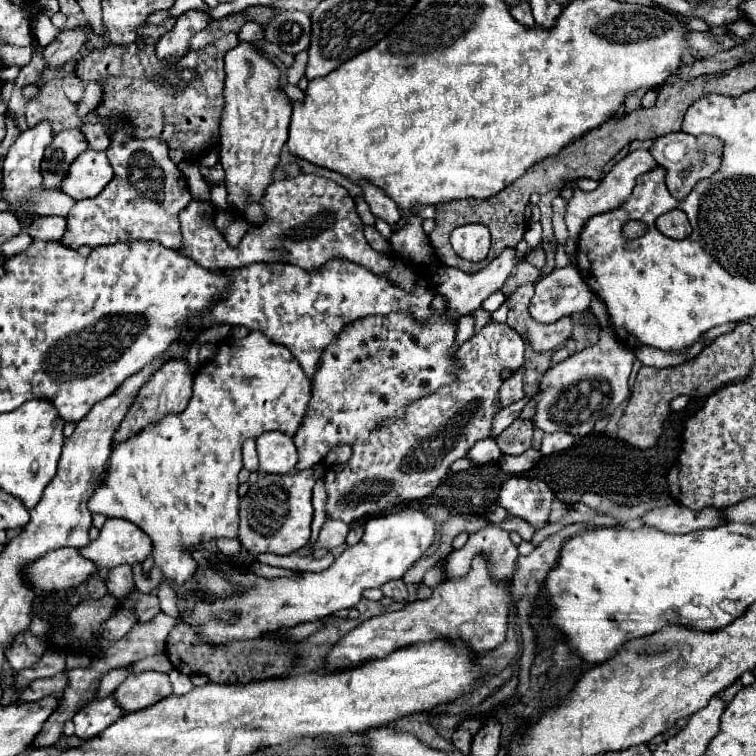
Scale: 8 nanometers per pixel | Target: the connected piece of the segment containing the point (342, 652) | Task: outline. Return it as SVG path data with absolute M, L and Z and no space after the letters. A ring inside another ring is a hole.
M478 553L472 561L470 571L458 579L446 579L432 589L430 599L412 601L400 611L382 613L358 625L350 631L336 647L326 655L326 669L338 671L360 665L370 659L382 659L394 649L430 641L434 637L464 639L474 653L486 653L498 647L506 639L508 629L508 611L512 605L510 581L496 581L490 575L490 561L484 553Z

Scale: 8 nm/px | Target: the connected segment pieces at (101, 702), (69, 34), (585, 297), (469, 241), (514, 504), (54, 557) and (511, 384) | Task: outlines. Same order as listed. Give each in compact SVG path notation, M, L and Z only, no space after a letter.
M108 695L104 699L92 699L74 715L72 721L76 725L76 735L80 739L92 739L94 735L110 727L114 721L118 721L122 715L124 711L116 703L116 697Z
M66 29L62 31L56 41L52 41L50 45L46 45L42 49L42 59L44 59L44 65L46 67L54 67L54 69L60 69L64 67L64 63L72 61L80 47L86 43L86 35L84 33L78 33L74 29Z
M574 265L554 269L536 283L536 291L530 301L530 315L538 323L558 321L564 315L584 311L590 305L592 295L594 293Z
M462 225L450 233L450 245L462 259L482 261L488 255L490 231L486 225Z
M512 475L500 489L498 503L514 517L542 527L550 515L550 503L554 499L552 489L538 479L526 479Z
M76 547L50 551L26 567L26 577L38 591L62 591L78 587L98 571L94 561L86 561Z
M522 366L503 383L499 393L500 407L508 407L508 405L519 401L525 396L523 389L524 374L525 367Z

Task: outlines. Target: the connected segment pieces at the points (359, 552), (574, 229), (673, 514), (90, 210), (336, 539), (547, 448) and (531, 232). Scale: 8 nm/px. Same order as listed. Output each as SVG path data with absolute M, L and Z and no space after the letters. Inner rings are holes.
M404 507L402 511L368 519L366 521L366 527L364 527L364 537L360 539L360 543L356 543L354 547L348 547L334 561L334 565L330 569L326 569L326 571L320 571L320 573L300 573L298 577L290 577L290 579L288 577L262 579L262 577L256 577L252 571L234 573L234 575L224 573L224 577L228 577L236 585L244 585L246 591L240 597L214 599L214 603L200 603L196 599L184 601L186 591L196 589L196 581L192 577L184 585L178 585L178 597L180 597L178 607L180 609L192 609L192 615L188 617L188 623L194 625L200 633L204 633L206 641L242 641L242 639L254 639L254 637L260 637L262 633L266 633L270 629L294 627L294 625L304 623L304 621L316 621L316 619L322 619L326 615L332 615L332 613L336 613L340 609L354 607L362 599L362 591L364 589L368 589L368 587L380 587L380 585L384 585L388 581L402 579L402 575L418 559L422 559L426 555L426 551L434 545L436 535L438 535L438 521L434 521L428 511L416 509L416 507Z
M638 149L638 151L632 151L630 155L626 155L622 161L618 161L612 171L598 183L598 187L590 193L586 191L578 191L574 189L574 197L568 201L568 207L566 207L566 227L568 227L568 233L570 233L570 239L572 241L578 241L580 237L580 229L584 229L586 221L598 213L604 213L604 211L612 211L620 205L624 205L624 201L630 197L632 193L632 187L634 187L634 181L642 175L642 173L648 173L650 169L654 169L658 163L654 161L654 157L650 155L650 151L644 151L644 149Z
M680 503L652 509L644 517L644 523L656 529L662 529L666 533L690 533L698 529L708 529L708 527L718 527L726 523L724 509L718 507L704 507L700 511L686 509Z
M116 119L110 125L110 147L106 155L114 169L114 179L92 199L78 201L68 215L68 229L62 243L70 249L80 245L100 247L118 241L158 241L164 247L180 249L178 211L192 201L186 179L168 157L168 145L162 139L138 139L130 119Z
M326 519L326 523L322 525L322 529L320 529L320 535L318 535L318 541L312 545L312 547L302 547L302 549L298 549L296 553L298 555L312 555L316 549L334 549L334 547L338 547L338 545L342 545L344 543L344 539L346 539L346 535L348 535L348 531L350 531L350 527L344 523L344 521L340 521L340 519Z
M556 431L556 433L546 433L542 439L542 455L550 455L550 453L558 453L568 449L574 443L574 437L570 437L570 433L566 431Z
M538 221L532 223L525 231L524 238L528 244L528 251L530 253L533 249L538 247L542 241L542 224Z

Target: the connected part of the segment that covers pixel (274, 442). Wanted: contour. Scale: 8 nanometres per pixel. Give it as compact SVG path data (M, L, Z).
M280 431L262 433L256 439L259 457L259 473L285 474L296 471L298 465L298 449L290 435Z

